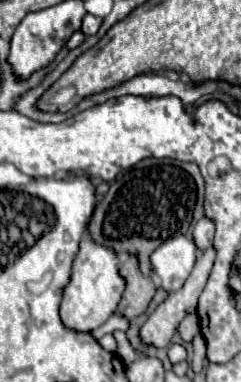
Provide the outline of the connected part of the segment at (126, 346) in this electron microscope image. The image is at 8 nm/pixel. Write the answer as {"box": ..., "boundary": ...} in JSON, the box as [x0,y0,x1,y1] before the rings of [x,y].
{"box":[113,331,136,365],"boundary":[[[115,331],[113,336],[117,342],[117,351],[116,355],[118,358],[125,364],[128,365],[135,361],[136,352],[130,345],[125,332],[123,331]]]}

